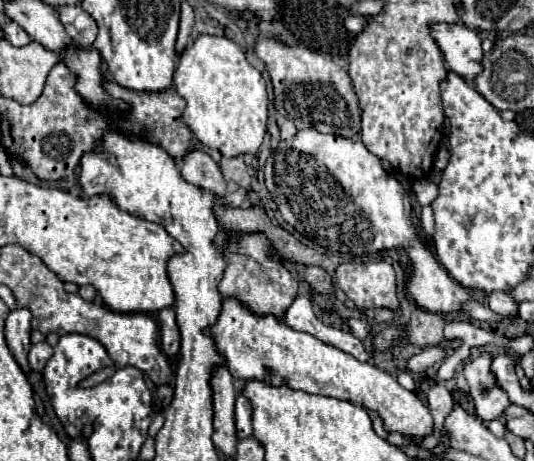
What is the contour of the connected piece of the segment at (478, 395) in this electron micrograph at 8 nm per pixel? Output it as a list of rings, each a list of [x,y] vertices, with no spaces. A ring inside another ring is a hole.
[[[481,353],[475,359],[471,359],[463,371],[471,387],[469,393],[473,397],[475,413],[483,423],[501,417],[505,407],[509,405],[505,391],[501,391],[497,383],[493,383],[493,373],[489,371],[489,367],[491,367],[491,355]]]

